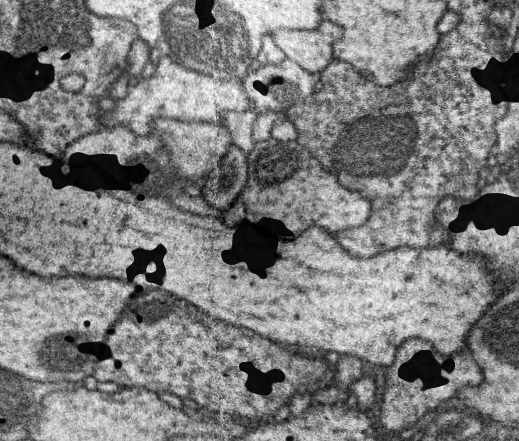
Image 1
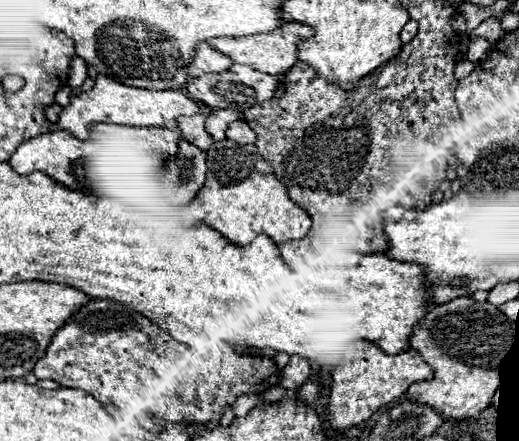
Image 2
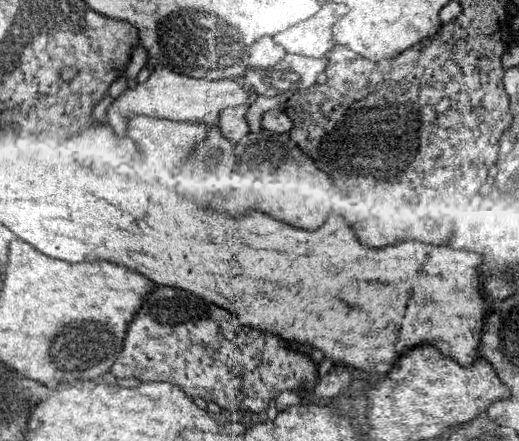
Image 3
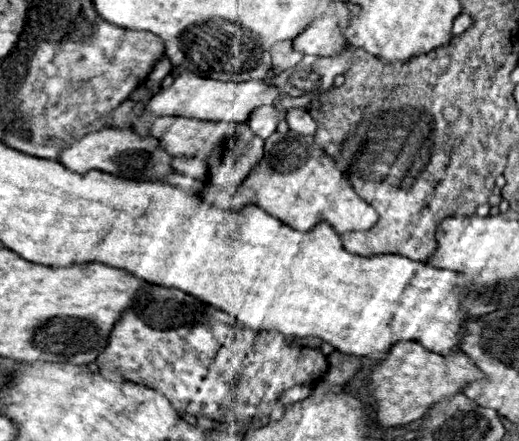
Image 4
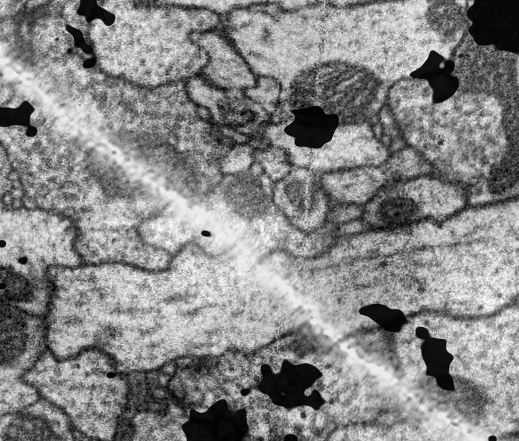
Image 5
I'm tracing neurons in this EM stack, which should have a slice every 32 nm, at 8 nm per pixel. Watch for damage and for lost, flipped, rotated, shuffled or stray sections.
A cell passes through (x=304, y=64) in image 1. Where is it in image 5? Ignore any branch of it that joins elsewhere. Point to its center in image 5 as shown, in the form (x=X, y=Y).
(x=225, y=69)

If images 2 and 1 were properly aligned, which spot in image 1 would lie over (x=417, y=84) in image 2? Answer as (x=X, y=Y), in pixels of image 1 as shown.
(x=459, y=73)

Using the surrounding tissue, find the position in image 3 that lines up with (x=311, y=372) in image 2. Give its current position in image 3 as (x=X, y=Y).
(x=352, y=383)

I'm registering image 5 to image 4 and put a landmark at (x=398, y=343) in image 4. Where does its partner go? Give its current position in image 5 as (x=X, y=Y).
(x=101, y=354)

